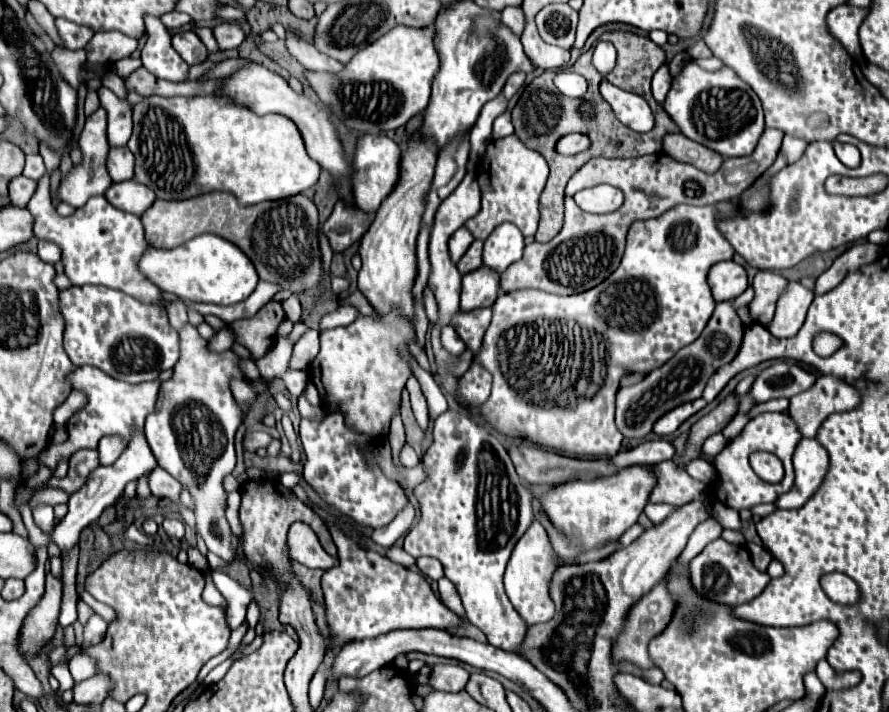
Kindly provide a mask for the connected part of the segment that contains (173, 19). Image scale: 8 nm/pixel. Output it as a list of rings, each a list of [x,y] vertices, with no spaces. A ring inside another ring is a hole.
[[[173,11],[173,13],[163,15],[163,17],[161,17],[161,21],[163,21],[163,25],[165,25],[167,29],[175,29],[175,27],[181,27],[181,25],[185,25],[185,23],[191,23],[191,17],[189,17],[189,15],[185,15],[185,13]]]

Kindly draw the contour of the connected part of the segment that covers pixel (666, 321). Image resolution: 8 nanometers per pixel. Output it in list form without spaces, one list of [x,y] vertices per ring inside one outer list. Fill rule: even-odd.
[[[721,201],[721,203],[705,205],[705,207],[677,205],[677,207],[671,207],[669,211],[665,211],[663,215],[659,215],[659,217],[655,217],[655,219],[635,221],[635,223],[629,227],[629,233],[627,233],[627,249],[625,249],[625,255],[623,255],[623,259],[621,259],[621,265],[619,265],[601,285],[597,285],[597,287],[593,287],[593,289],[589,289],[589,291],[583,291],[583,293],[579,293],[579,295],[559,297],[559,295],[549,295],[549,293],[533,291],[533,289],[521,289],[521,291],[513,291],[513,293],[503,293],[503,295],[499,295],[497,301],[493,303],[493,307],[491,307],[491,309],[493,309],[493,319],[491,319],[489,329],[485,331],[483,345],[481,345],[479,353],[473,357],[473,361],[477,361],[483,369],[487,369],[487,371],[493,375],[491,397],[489,397],[489,401],[484,405],[471,410],[473,416],[485,419],[497,433],[501,433],[501,435],[505,435],[505,437],[525,439],[525,441],[531,441],[533,445],[539,445],[539,447],[549,449],[549,451],[553,449],[555,453],[561,453],[561,455],[567,455],[567,457],[577,457],[577,459],[601,459],[601,457],[613,457],[613,455],[617,455],[619,449],[621,449],[623,435],[617,431],[613,415],[615,415],[615,395],[617,395],[617,391],[619,391],[621,379],[623,379],[625,375],[629,375],[629,373],[647,375],[647,373],[651,373],[653,369],[657,369],[657,367],[661,367],[663,363],[667,363],[667,359],[673,357],[681,347],[693,343],[693,341],[701,335],[703,327],[707,325],[707,321],[709,321],[709,317],[711,317],[711,313],[713,313],[715,309],[716,302],[713,297],[711,297],[711,291],[709,291],[709,285],[707,285],[707,271],[711,269],[711,265],[715,265],[715,263],[719,263],[719,261],[729,261],[729,259],[733,259],[733,255],[735,255],[733,245],[721,235],[719,227],[717,227],[717,215],[719,215],[719,211],[735,211],[735,205],[733,205],[731,201],[727,201],[727,203]],[[601,297],[611,297],[611,325],[609,325],[609,321],[601,319],[599,313],[597,313],[597,305],[599,305]],[[559,319],[577,323],[577,325],[581,327],[581,335],[583,335],[581,339],[583,339],[585,351],[589,349],[587,353],[583,353],[583,355],[587,355],[587,357],[579,359],[579,361],[581,361],[579,367],[583,367],[583,375],[579,373],[579,367],[577,367],[577,379],[573,379],[571,373],[567,371],[567,369],[569,369],[569,365],[567,365],[567,363],[569,363],[569,357],[571,357],[571,361],[575,361],[575,351],[571,349],[573,343],[571,343],[569,337],[567,337],[567,331],[573,331],[573,327],[565,327],[565,323],[557,323]],[[599,345],[603,345],[603,369],[601,369],[601,367],[597,369],[597,365],[601,365],[601,363],[593,363],[593,355],[597,355],[597,347],[599,347]],[[579,377],[587,377],[587,383],[585,383],[587,389],[585,389],[585,391],[575,391]]]

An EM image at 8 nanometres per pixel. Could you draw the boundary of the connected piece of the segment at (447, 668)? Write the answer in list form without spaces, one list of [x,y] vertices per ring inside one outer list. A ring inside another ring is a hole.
[[[431,665],[429,685],[437,691],[461,691],[469,679],[469,673],[461,665]]]

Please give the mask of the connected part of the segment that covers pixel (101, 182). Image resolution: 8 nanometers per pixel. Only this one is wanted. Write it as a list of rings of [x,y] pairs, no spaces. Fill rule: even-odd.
[[[99,107],[85,123],[85,129],[79,137],[79,149],[83,153],[83,161],[79,165],[73,165],[71,171],[63,177],[63,181],[59,183],[59,189],[57,189],[57,199],[61,203],[67,203],[71,207],[83,207],[87,203],[89,197],[93,195],[103,195],[109,185],[113,183],[107,175],[107,169],[105,169],[105,159],[107,159],[107,153],[109,153],[109,143],[107,143],[107,111],[103,107]]]

